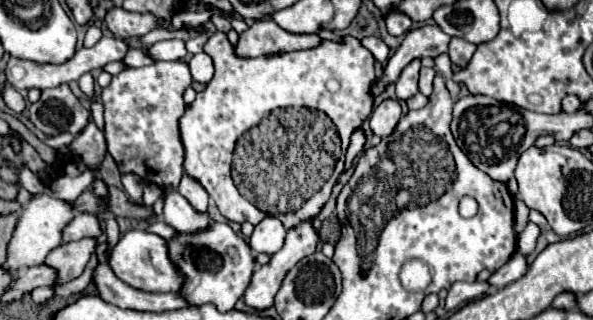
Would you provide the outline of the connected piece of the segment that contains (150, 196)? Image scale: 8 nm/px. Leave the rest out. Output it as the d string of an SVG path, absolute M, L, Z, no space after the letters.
M146 183L143 188L143 202L147 206L153 206L155 201L159 198L162 190L154 183Z

